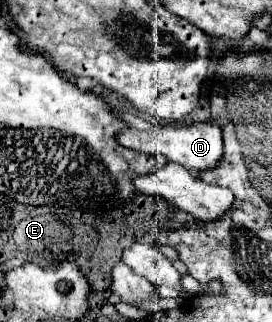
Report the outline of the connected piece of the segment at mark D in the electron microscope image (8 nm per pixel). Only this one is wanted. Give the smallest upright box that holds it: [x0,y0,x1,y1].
[118,123,222,177]

